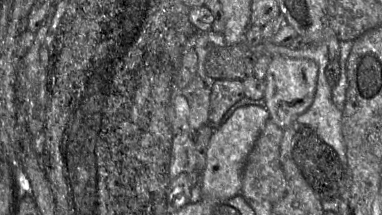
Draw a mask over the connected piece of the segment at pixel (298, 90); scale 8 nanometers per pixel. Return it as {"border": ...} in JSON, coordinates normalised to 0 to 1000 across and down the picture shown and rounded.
{"border":[[[738,256],[712,260],[691,363],[688,465],[707,549],[736,600],[775,581],[777,544],[814,493],[830,386],[832,312],[812,274],[770,274]]]}

